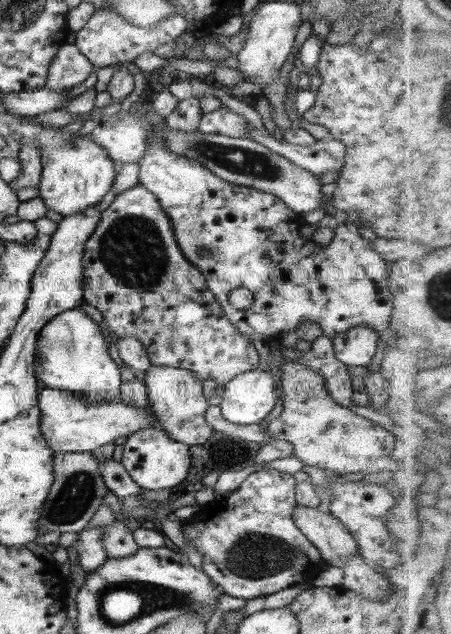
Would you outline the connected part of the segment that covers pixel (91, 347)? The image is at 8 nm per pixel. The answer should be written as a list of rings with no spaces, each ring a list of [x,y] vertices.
[[[80,306],[57,313],[41,329],[37,340],[36,378],[42,388],[71,391],[91,404],[119,400],[123,382],[107,345],[97,322]]]

